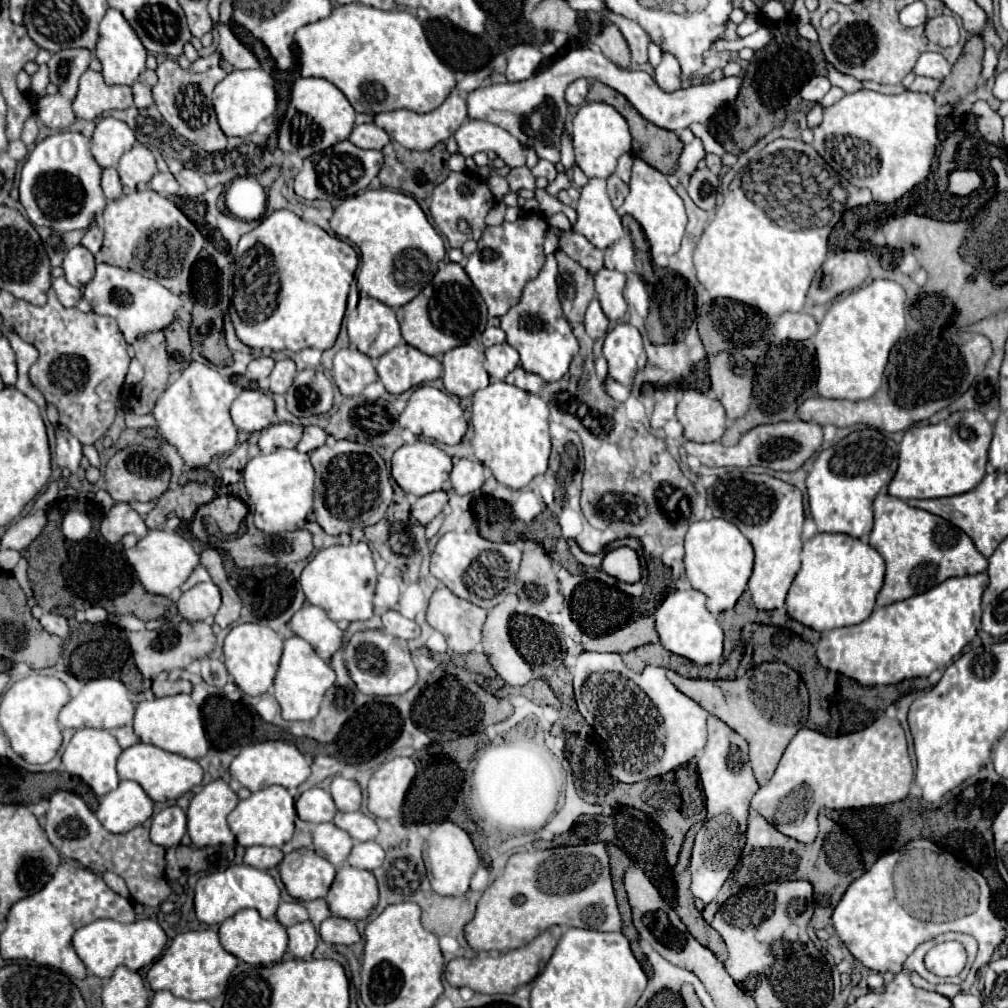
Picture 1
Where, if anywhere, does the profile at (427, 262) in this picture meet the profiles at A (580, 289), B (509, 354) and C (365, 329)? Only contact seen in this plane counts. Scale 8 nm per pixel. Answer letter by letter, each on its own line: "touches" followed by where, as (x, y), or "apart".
A: apart
B: apart
C: touches (381, 301)

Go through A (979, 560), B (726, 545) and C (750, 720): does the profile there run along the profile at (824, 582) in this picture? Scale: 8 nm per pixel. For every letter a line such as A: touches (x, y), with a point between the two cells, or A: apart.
A: touches (884, 572)
B: apart
C: apart

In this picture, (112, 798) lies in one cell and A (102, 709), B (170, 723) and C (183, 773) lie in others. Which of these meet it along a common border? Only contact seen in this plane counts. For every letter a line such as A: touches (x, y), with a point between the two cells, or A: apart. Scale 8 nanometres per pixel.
A: apart
B: apart
C: touches (140, 787)

